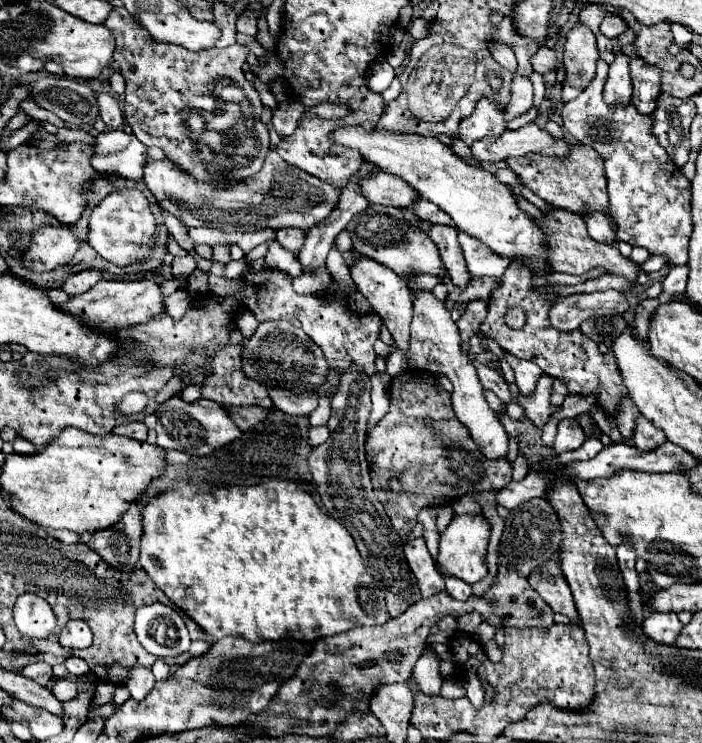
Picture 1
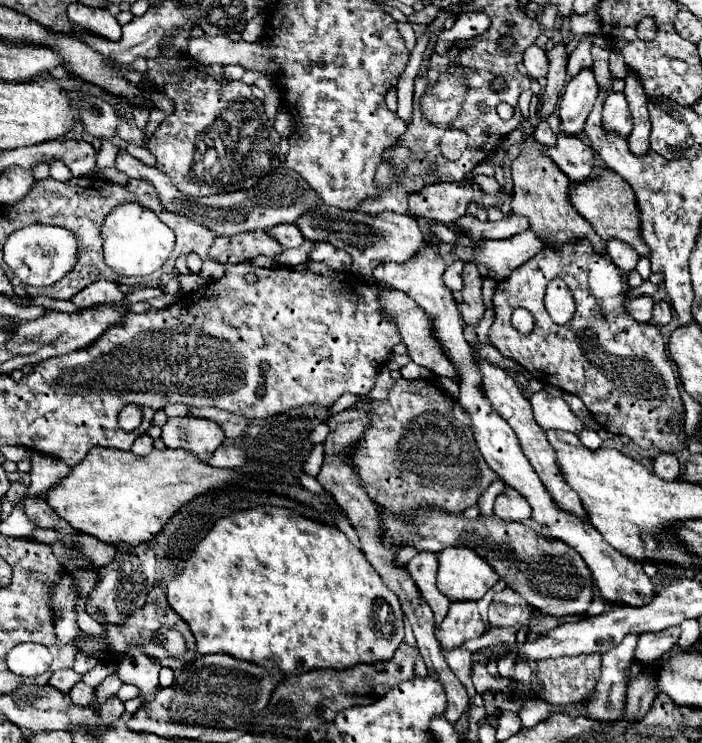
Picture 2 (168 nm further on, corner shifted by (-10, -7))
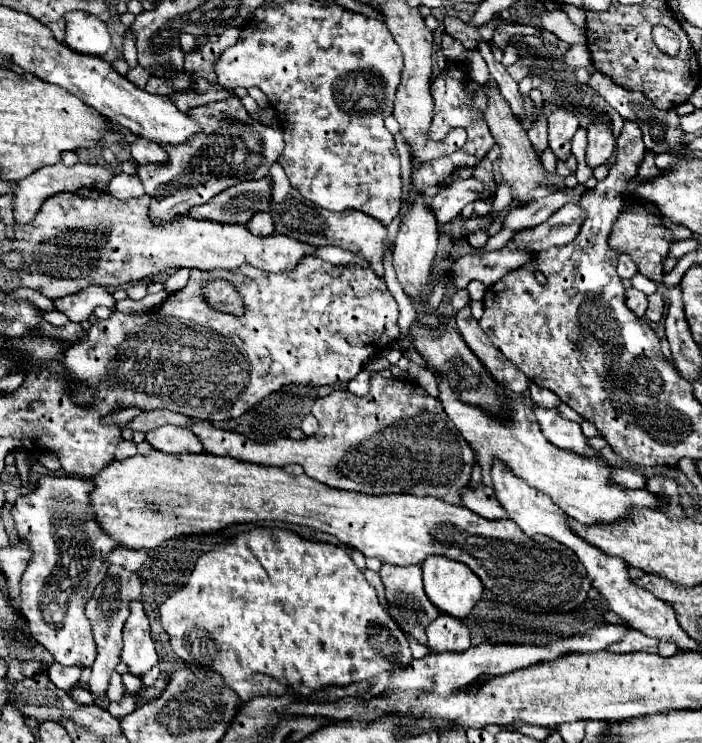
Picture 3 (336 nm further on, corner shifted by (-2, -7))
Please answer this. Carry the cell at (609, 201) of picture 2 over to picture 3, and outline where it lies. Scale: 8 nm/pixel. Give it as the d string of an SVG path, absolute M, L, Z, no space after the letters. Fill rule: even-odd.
M625 200L625 208L619 214L615 228L611 232L609 244L615 252L621 254L629 254L635 262L637 268L643 276L647 276L653 282L661 282L663 280L663 262L669 254L669 244L671 244L671 232L667 232L667 228L663 228L663 224L659 222L659 218L655 214L651 214L645 206L635 204L631 200ZM653 252L657 254L657 260L653 260Z

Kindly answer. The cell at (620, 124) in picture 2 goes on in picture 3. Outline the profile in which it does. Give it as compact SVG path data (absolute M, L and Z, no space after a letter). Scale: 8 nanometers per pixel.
M591 124L591 128L587 128L587 140L587 166L595 170L615 152L615 138L611 128L599 128L599 124Z

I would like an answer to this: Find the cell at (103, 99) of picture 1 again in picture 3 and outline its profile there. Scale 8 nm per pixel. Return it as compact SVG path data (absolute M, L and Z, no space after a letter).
M137 138L131 144L131 154L135 162L139 164L165 164L167 162L167 152L159 144L151 144L149 140Z

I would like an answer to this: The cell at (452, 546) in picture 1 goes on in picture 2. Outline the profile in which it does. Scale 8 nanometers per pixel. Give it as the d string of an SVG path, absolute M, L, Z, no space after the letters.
M451 546L439 554L437 588L449 600L479 600L497 580L495 568L469 546Z

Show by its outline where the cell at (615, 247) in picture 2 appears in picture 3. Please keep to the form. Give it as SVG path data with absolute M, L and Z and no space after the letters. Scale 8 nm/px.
M619 254L617 274L619 274L621 278L627 278L627 280L631 280L631 278L637 274L637 264L633 262L631 256L627 256L627 254Z

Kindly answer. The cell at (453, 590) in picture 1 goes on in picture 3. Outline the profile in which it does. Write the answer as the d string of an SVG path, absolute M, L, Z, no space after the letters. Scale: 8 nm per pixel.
M441 614L431 626L427 626L427 646L433 652L465 652L469 642L469 632L459 618Z

